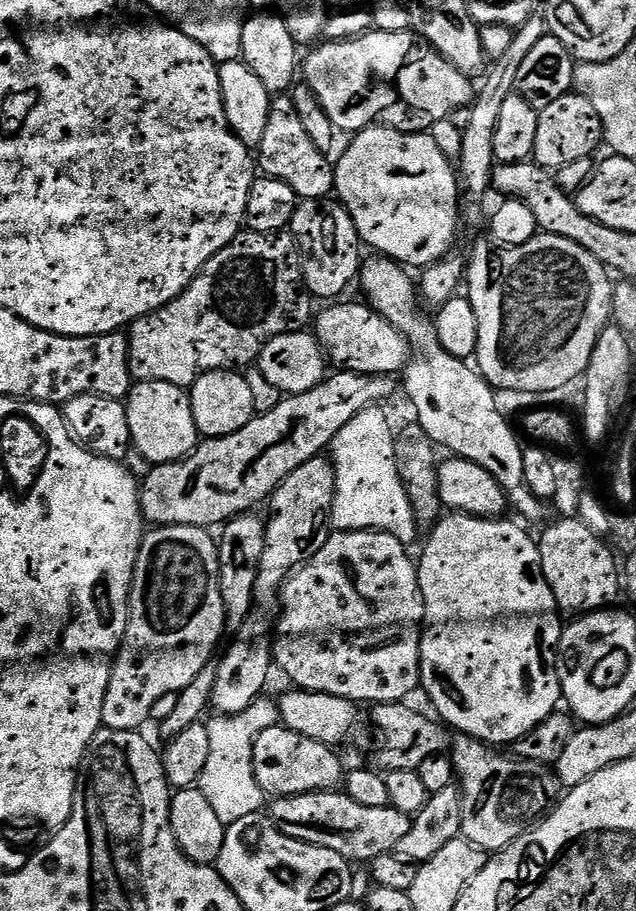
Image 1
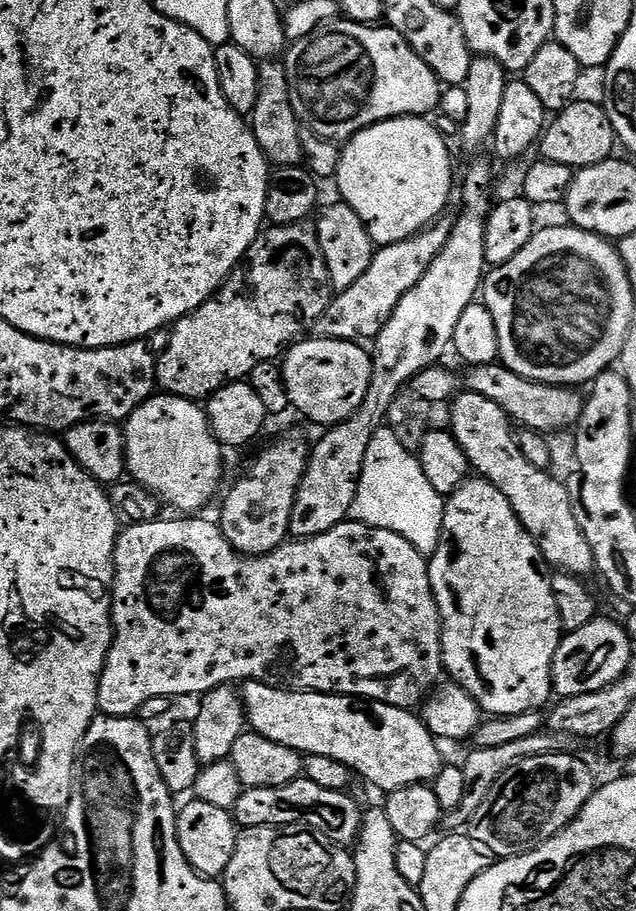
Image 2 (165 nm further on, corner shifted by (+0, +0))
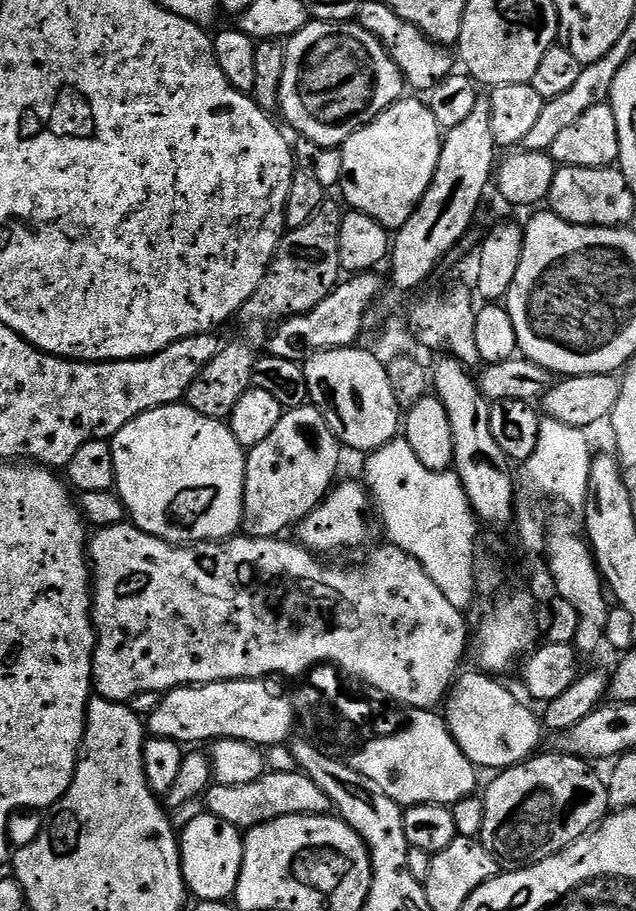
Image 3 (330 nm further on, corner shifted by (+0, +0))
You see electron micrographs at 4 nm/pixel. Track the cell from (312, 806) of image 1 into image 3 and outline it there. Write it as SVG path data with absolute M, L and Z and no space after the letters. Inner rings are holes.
M299 770L290 774L265 771L264 776L258 778L258 782L250 782L246 786L222 786L213 783L202 799L206 811L241 830L283 816L326 816L333 811L332 799L318 786L314 786L314 782L310 782L310 778Z

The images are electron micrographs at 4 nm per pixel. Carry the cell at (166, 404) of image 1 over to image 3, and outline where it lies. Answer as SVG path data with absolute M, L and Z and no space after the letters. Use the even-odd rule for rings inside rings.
M187 403L152 408L134 418L111 441L116 471L115 491L124 504L127 519L167 544L187 546L209 540L226 541L241 531L246 482L246 449L223 420L206 418Z

